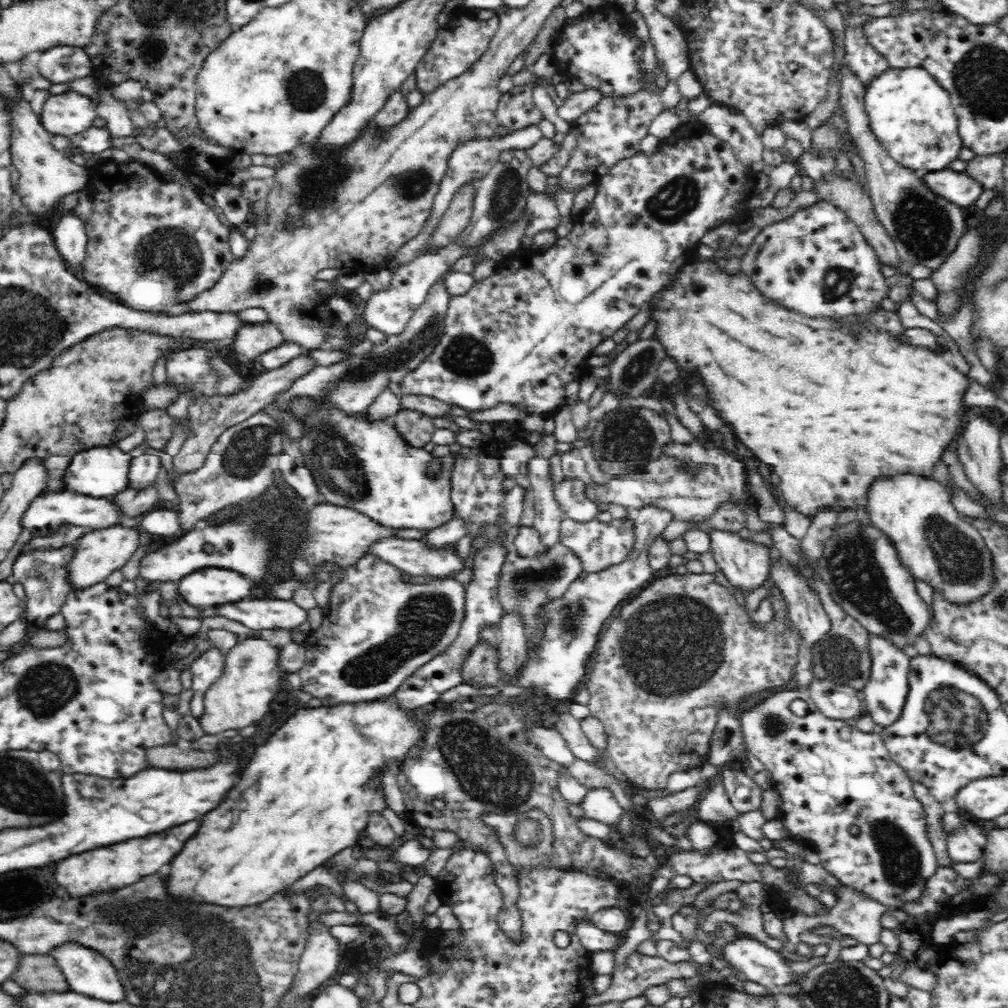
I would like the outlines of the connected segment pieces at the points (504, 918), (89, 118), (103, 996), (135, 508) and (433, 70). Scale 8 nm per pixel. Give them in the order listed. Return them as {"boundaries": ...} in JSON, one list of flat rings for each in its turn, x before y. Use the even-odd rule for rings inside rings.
{"boundaries":[[[536,691,526,692,526,695,510,696,506,699,498,698,496,700,481,701,481,705,476,710,460,710,452,708,449,703,437,702,428,704,422,710,416,710,414,719,420,720,422,724,422,740,416,742,406,756,396,764,398,770,397,782,404,795,406,811,403,815,405,819,411,821,413,827,417,829,431,828,436,830,448,830,456,833,462,838,464,844,475,845,479,851,485,855,496,869,496,884,502,893,502,908,497,914,497,921,500,928,508,933,508,936,516,937,520,940,520,919,519,913,519,888,518,888,518,870,513,867,506,856,504,846,499,842,498,836,484,825,481,815,483,813,517,815,526,813,531,809,539,807,548,814,553,823,554,830,554,849,553,853,546,860,552,860,556,867,568,868,569,865,576,865,576,868,588,868,600,875,612,877,620,883,634,885,644,891,656,878,656,865,651,858,633,857,630,854,609,847,605,841,592,836,586,836,576,820,568,811,568,800,565,800,559,793,557,780,560,776,569,772,569,767,564,764,558,764,545,758,539,746,531,740,529,732,540,726,542,722,540,715,548,712,547,697],[434,800,442,800,446,803,444,810,434,808]],[[77,91,50,95,41,113,39,120,51,135,72,136,99,123,96,99]],[[66,942,58,948,54,948,50,952,50,956,54,958,56,967,62,971,62,975,68,983,68,990,108,1002,124,1000,125,988,118,978,116,967,109,958,104,958,104,955,96,952,95,949,84,947,84,945,80,946,76,942]],[[156,484,141,491,128,487,109,498,118,507,120,515,132,522,139,519,144,513,152,511,162,501,158,498]],[[472,14,461,20,450,20,444,26,438,28,436,38,429,45,422,60,416,65,414,79,416,88,422,92,424,99,440,88,447,80,455,79,465,73,488,50,492,37,499,27,499,18,494,14,488,20,479,20]]]}

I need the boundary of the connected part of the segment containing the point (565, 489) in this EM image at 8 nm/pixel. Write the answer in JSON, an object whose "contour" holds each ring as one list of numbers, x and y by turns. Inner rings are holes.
{"contour":[[563,479,554,487,554,499,558,507,565,512,565,516,573,518,578,522,594,520,599,514,598,505,588,498,587,485,582,480]]}

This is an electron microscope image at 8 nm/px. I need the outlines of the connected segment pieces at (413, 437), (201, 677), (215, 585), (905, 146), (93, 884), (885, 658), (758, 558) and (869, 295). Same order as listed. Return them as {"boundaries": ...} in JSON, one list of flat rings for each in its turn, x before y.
{"boundaries":[[[402,408,390,421,408,445,424,449,424,446,431,441,436,429,432,419,431,416]],[[208,648,191,664,193,692,204,696,204,690,212,686,225,669,225,655,218,648]],[[210,566,184,576,177,583,186,604,218,608,252,598,252,582,235,570]],[[888,66,863,84,868,129,894,160,920,173,947,168,963,148,949,92,925,68]],[[190,820,186,824,174,826,160,834,152,834,152,836,138,838,138,840,126,840,122,844,112,844,112,846,96,848,92,852,70,856,56,866,56,882,60,886,64,886,66,892,74,898,90,896,94,892,124,888,128,884,142,880,142,876,154,874,160,866,170,864,172,856,176,856,176,852,180,852,184,842,188,838,192,838,194,832,198,832,198,826,200,826,198,820]],[[868,632,868,653,870,653,870,676,864,692,866,714,881,727,890,726,902,712,908,694,908,656,903,649,896,646,887,636]],[[710,530,710,550,720,568,722,577,735,589,741,589,748,594,760,587,768,578,770,555,768,549,751,540,744,540,738,530]],[[818,201,809,207,801,208,792,216,782,221,776,221,771,225,765,226,753,238,751,245,743,254,740,271,745,272,750,277,750,280,764,296,768,296,768,298,784,304,786,308,790,308,790,310,794,310,794,312,800,312,800,314,806,314,806,316,812,316,812,318,816,318,816,316,826,316,826,318,834,318,834,320,856,321,859,317,868,315,868,312,872,312,872,310,876,310,876,308,881,308,881,301,886,297,886,292,888,292,891,287,892,281,882,274,881,266,882,264,878,262,878,257,876,257,876,253,872,250,872,246,868,244,862,231,848,218,848,215,828,201]]]}

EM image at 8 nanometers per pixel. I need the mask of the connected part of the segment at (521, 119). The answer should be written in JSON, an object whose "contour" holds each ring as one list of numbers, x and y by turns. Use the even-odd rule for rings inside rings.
{"contour":[[527,84,513,86,509,92,502,95,496,110,499,125,506,127,508,132,531,125,539,126,545,117,534,104,532,93]]}

